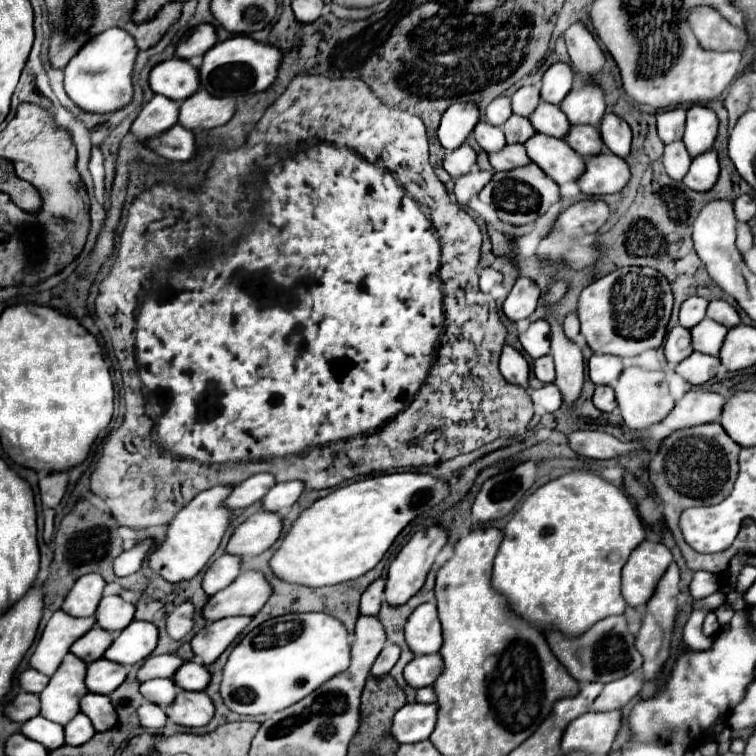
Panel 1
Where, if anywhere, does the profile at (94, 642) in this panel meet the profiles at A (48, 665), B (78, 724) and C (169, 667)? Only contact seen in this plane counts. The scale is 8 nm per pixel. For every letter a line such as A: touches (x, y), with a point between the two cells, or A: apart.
A: touches (79, 638)
B: apart
C: apart

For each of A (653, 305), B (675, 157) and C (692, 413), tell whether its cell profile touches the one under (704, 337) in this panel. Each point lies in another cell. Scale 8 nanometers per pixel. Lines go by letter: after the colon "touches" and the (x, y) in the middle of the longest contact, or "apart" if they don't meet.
A: apart
B: apart
C: apart

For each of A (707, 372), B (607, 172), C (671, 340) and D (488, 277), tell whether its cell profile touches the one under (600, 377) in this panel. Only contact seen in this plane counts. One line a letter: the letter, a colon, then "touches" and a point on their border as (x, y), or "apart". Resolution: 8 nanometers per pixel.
A: apart
B: apart
C: apart
D: apart

